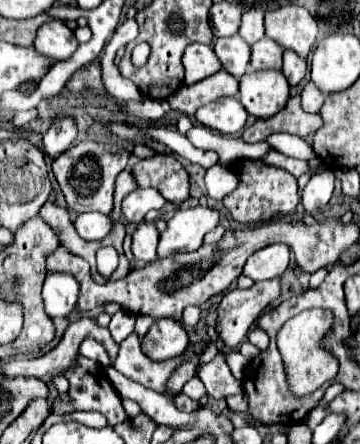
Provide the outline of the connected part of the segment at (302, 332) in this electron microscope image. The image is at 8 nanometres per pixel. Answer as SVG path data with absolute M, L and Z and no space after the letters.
M309 309L289 319L277 333L277 345L289 375L289 387L295 395L307 395L337 375L337 357L323 349L321 341L333 327L333 313L327 309Z

